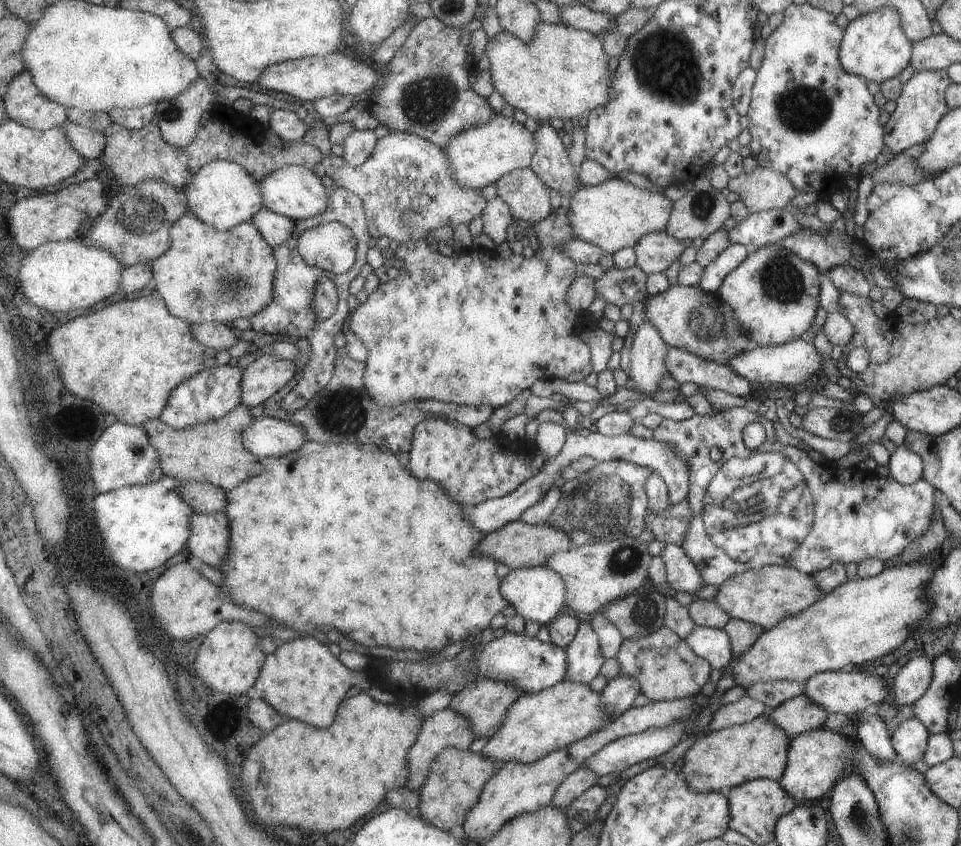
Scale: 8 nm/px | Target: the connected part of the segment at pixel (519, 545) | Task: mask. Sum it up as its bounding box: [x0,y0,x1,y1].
[473,521,569,569]

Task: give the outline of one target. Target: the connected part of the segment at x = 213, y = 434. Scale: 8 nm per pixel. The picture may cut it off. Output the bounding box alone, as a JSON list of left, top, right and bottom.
[143,405,266,492]

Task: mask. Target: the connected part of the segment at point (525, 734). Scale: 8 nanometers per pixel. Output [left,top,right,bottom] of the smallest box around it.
[480,681,607,764]

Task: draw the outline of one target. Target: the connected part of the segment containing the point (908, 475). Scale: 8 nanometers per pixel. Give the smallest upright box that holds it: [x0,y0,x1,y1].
[887,444,924,486]

